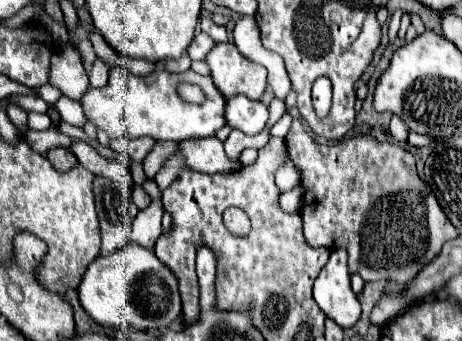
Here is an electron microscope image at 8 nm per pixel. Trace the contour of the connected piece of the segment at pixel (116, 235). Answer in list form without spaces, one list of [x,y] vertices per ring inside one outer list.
[[[94,176],[94,200],[100,220],[100,254],[106,256],[128,242],[130,224],[138,208],[132,200],[132,190],[104,176]]]

